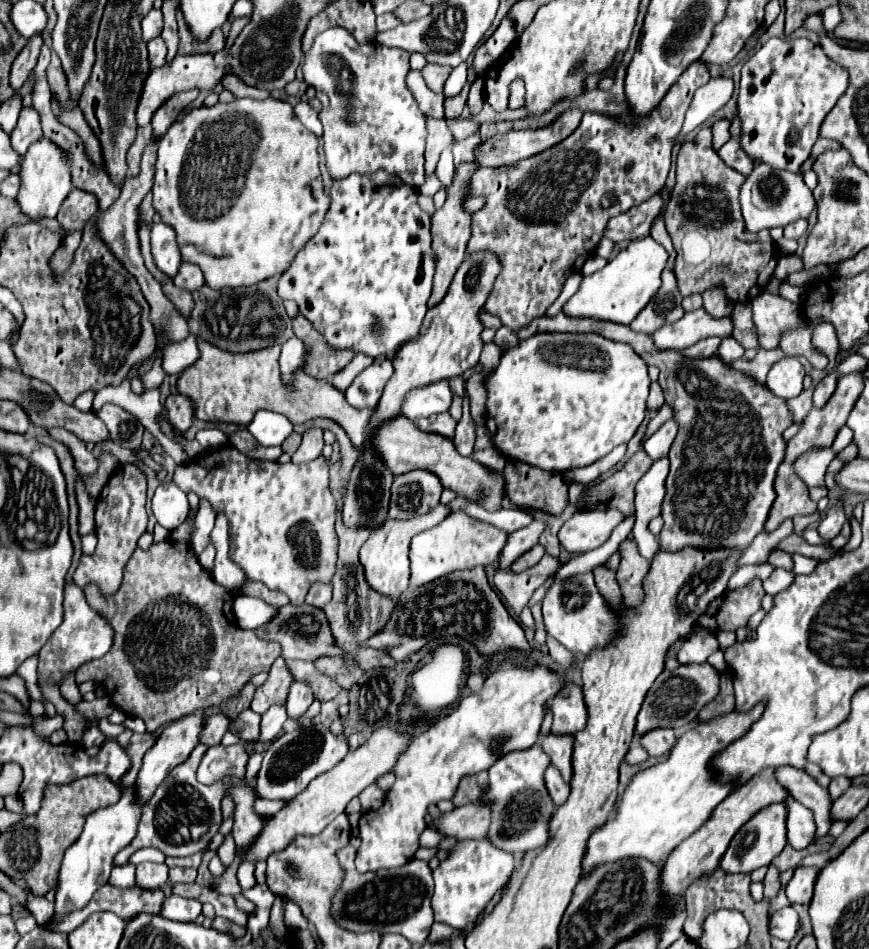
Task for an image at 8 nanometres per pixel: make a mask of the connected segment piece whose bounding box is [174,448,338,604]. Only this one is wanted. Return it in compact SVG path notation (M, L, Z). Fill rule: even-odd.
M236 448L212 450L190 464L178 466L174 482L184 490L196 492L200 498L210 500L216 512L224 512L230 520L230 536L234 550L230 558L248 574L250 580L262 582L272 590L280 590L290 598L290 604L302 604L314 580L330 582L336 572L336 546L334 532L336 502L328 488L328 462L320 456L308 464L278 464L252 460ZM300 524L312 528L316 540L314 560L300 560L296 552L294 532Z

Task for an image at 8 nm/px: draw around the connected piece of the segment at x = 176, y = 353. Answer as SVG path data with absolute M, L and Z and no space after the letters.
M190 336L184 340L184 344L170 344L170 348L164 352L162 366L168 374L180 374L182 370L190 368L200 358L200 350L196 344L196 338Z

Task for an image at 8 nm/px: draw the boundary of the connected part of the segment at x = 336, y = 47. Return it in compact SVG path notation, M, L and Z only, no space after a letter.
M330 28L312 42L302 70L304 80L316 90L316 98L322 102L318 118L324 126L324 158L332 180L340 180L352 172L376 172L384 168L414 188L424 182L424 144L428 132L426 118L406 86L406 74L410 72L408 60L410 54L402 48L388 48L376 42L358 44L344 28Z

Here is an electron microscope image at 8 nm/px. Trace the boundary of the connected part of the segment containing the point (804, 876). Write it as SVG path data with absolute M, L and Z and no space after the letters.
M798 868L792 876L792 880L786 886L786 896L792 904L806 904L812 900L814 894L814 882L818 878L818 868Z

